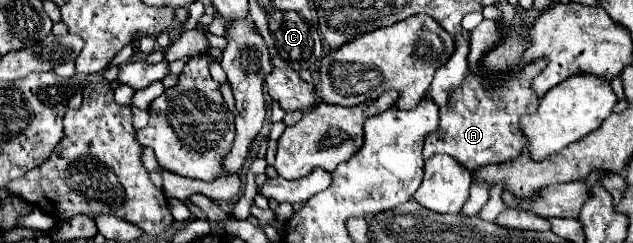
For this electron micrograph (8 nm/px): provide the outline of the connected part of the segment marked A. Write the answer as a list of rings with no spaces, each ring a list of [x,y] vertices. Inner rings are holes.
[[[535,60],[527,64],[501,88],[487,88],[479,76],[467,72],[463,86],[451,92],[447,106],[443,106],[439,112],[439,130],[426,136],[423,157],[429,159],[437,152],[449,154],[469,172],[487,164],[501,164],[517,158],[527,146],[527,136],[521,130],[521,118],[535,114],[539,108],[539,98],[531,90],[531,80],[545,68],[545,64],[547,60]]]

